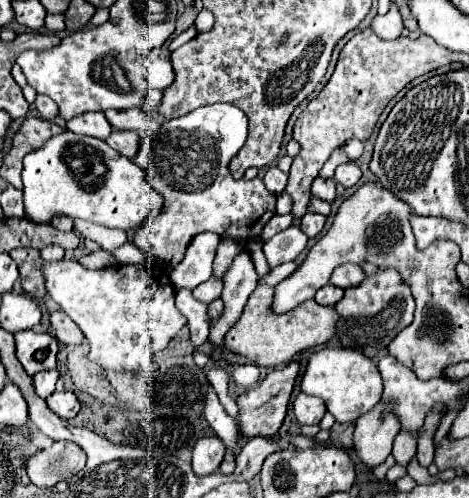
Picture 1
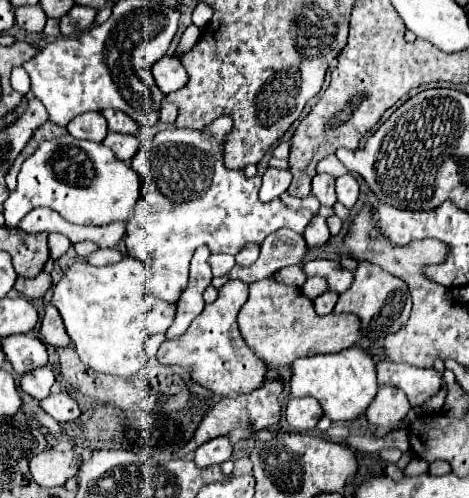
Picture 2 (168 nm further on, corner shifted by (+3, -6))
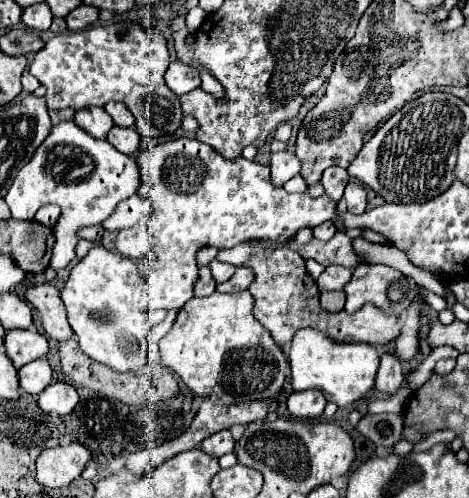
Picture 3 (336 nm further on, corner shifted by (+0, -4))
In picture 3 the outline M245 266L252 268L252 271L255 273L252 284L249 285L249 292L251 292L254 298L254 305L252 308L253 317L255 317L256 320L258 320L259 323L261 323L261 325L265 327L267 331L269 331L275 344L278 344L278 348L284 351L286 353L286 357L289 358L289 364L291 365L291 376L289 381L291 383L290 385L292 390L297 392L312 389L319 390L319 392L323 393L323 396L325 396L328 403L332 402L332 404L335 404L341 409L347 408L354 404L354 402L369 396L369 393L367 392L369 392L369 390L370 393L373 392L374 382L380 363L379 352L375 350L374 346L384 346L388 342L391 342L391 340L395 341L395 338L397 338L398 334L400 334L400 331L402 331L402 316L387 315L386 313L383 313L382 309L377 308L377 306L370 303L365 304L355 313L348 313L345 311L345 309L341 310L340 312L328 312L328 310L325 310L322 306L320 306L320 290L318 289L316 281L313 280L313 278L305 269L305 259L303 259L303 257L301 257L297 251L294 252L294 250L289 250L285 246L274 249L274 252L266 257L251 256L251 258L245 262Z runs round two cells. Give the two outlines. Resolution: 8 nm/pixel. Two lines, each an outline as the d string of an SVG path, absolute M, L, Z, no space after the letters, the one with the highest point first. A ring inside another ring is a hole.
M285 246L274 249L274 252L266 257L251 256L245 262L245 266L252 268L252 271L255 273L252 284L249 285L249 292L251 292L254 298L253 317L269 331L275 344L278 344L278 348L284 352L288 345L291 344L292 336L303 328L317 330L317 332L327 335L330 340L337 341L337 343L363 343L370 344L370 346L384 346L391 340L395 341L395 338L402 331L402 316L387 315L374 304L367 303L355 313L348 313L345 309L340 312L328 312L328 310L325 310L320 306L320 290L316 281L313 280L305 269L305 259L297 251L289 250Z
M303 328L292 336L285 353L291 365L289 381L293 391L319 390L328 403L341 409L369 396L369 390L373 392L380 356L370 344L337 343L317 330Z

